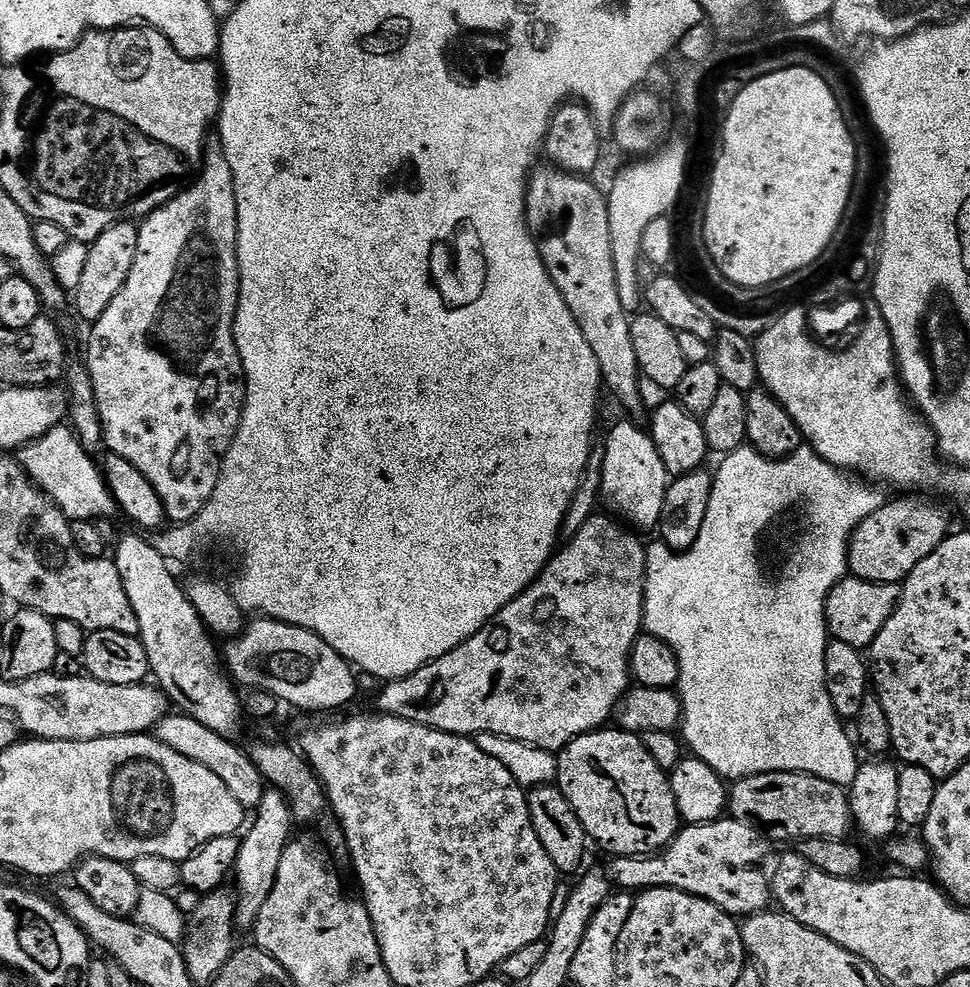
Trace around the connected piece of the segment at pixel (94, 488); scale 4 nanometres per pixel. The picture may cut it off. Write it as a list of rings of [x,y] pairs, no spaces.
[[[60,425],[52,428],[42,438],[19,449],[16,459],[35,484],[56,507],[60,508],[69,521],[106,520],[119,515],[116,500],[103,480],[99,465],[92,460],[93,456],[80,444],[69,427]]]

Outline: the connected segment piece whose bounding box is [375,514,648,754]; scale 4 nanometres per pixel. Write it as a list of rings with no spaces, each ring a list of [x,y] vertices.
[[[593,514],[586,526],[578,530],[568,541],[564,549],[553,555],[548,564],[540,571],[540,576],[516,600],[512,600],[494,617],[478,634],[458,645],[450,654],[432,660],[422,666],[414,674],[401,680],[389,680],[384,688],[375,697],[376,704],[381,713],[394,718],[406,718],[410,722],[418,722],[422,726],[430,726],[434,730],[449,732],[455,736],[505,736],[511,740],[520,740],[524,744],[535,744],[537,748],[553,754],[559,753],[576,736],[587,732],[597,731],[613,719],[616,705],[630,687],[630,657],[634,642],[642,635],[644,626],[644,583],[648,577],[646,562],[648,553],[645,541],[640,541],[635,531],[629,530],[619,519],[611,515]]]

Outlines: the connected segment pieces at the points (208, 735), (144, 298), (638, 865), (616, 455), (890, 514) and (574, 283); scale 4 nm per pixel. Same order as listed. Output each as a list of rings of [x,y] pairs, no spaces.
[[[183,714],[165,716],[156,725],[154,735],[157,740],[170,746],[170,750],[178,750],[178,754],[190,758],[190,762],[202,762],[202,766],[206,766],[206,770],[218,774],[218,778],[222,778],[226,790],[230,790],[230,794],[238,802],[238,806],[242,806],[246,810],[255,810],[262,802],[266,791],[264,775],[258,770],[251,755],[247,751],[243,752],[236,745],[235,739],[222,734],[214,734],[214,730],[202,726],[202,722]]]
[[[212,138],[207,141],[204,159],[195,179],[169,204],[162,205],[158,210],[144,217],[138,228],[138,250],[134,254],[134,266],[130,266],[130,274],[122,290],[118,290],[118,298],[114,298],[114,302],[106,306],[106,314],[102,314],[102,318],[98,318],[91,325],[92,337],[88,340],[86,367],[94,386],[94,398],[104,431],[104,444],[111,455],[126,458],[126,462],[130,462],[130,466],[137,468],[150,482],[150,486],[154,486],[158,498],[164,504],[165,517],[171,523],[173,520],[173,525],[176,526],[191,522],[208,504],[208,500],[218,486],[220,464],[234,442],[244,413],[244,367],[242,358],[238,354],[238,346],[234,342],[232,329],[240,297],[240,267],[236,257],[237,234],[238,206],[234,194],[234,174],[230,174],[230,162],[226,162],[224,147],[221,146],[219,139]]]
[[[721,818],[710,822],[709,824],[690,824],[681,827],[674,839],[664,847],[663,852],[657,852],[651,856],[617,856],[611,861],[610,879],[617,889],[627,890],[633,894],[639,894],[646,888],[673,888],[674,890],[682,890],[686,894],[694,894],[698,898],[706,898],[710,902],[714,902],[714,906],[718,906],[722,910],[729,912],[731,916],[737,918],[747,918],[755,916],[757,912],[765,911],[773,903],[774,897],[772,894],[772,882],[770,879],[769,869],[764,869],[768,864],[768,847],[770,841],[768,837],[762,835],[758,830],[754,830],[750,826],[742,826],[742,822],[731,818]]]
[[[624,420],[608,432],[608,441],[602,444],[604,461],[602,462],[602,482],[600,500],[613,517],[619,518],[633,529],[655,529],[660,523],[662,502],[670,477],[666,466],[662,466],[662,457],[658,455],[658,446],[654,446],[651,435],[636,424]]]
[[[892,500],[856,527],[848,544],[848,570],[866,582],[900,584],[950,535],[948,512],[932,500]]]
[[[547,166],[537,167],[528,182],[526,194],[526,218],[528,230],[535,240],[542,262],[550,274],[556,289],[562,294],[566,306],[570,306],[570,314],[574,314],[574,322],[582,330],[582,338],[586,338],[590,350],[594,350],[594,358],[598,358],[598,370],[603,387],[608,388],[620,399],[620,404],[628,412],[640,412],[644,408],[644,400],[640,397],[642,377],[638,358],[634,355],[634,342],[630,338],[632,321],[630,314],[618,299],[618,282],[614,278],[614,258],[610,254],[610,218],[608,202],[603,191],[599,192],[591,183],[591,179],[573,176],[561,168]]]

